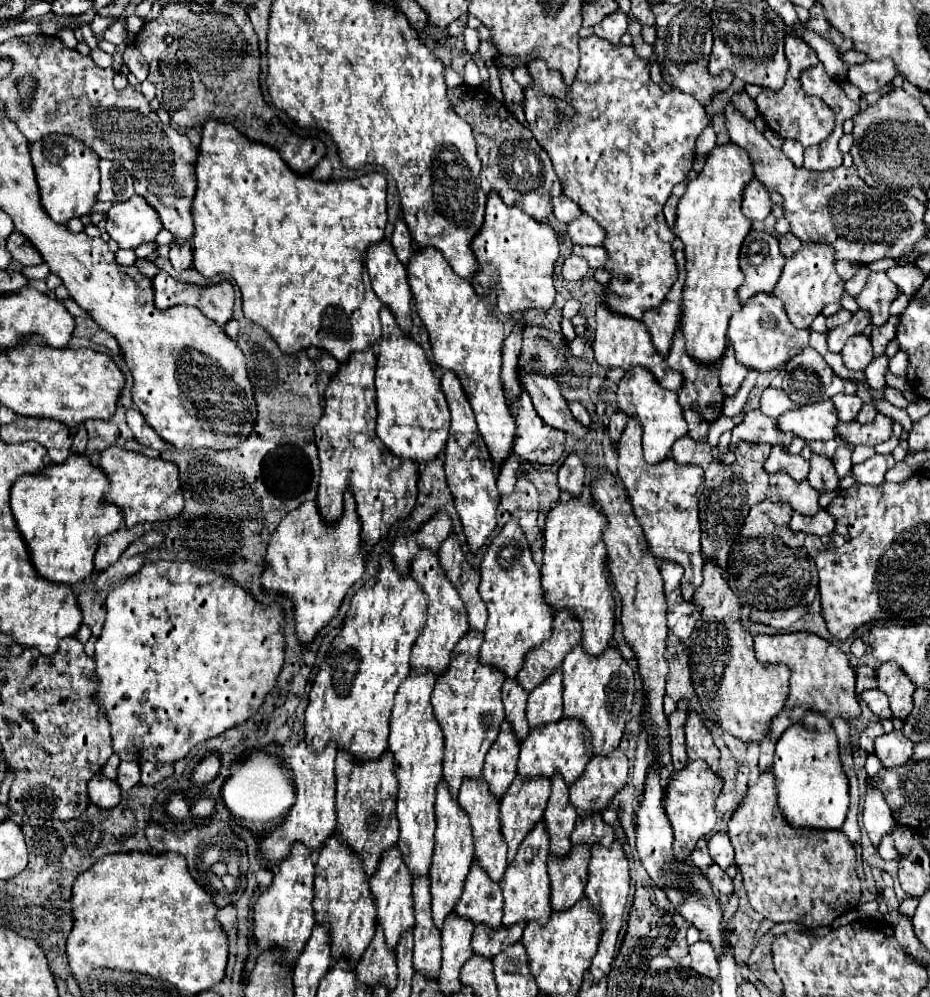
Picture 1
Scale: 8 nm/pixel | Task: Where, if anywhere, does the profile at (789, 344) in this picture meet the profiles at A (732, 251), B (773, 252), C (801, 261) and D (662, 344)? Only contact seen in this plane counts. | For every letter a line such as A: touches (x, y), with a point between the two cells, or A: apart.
A: touches (729, 321)
B: touches (755, 294)
C: touches (787, 313)
D: apart

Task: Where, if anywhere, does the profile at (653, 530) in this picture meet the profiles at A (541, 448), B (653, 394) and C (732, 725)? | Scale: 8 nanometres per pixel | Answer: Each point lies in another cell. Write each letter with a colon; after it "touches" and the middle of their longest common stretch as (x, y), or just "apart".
A: apart
B: touches (642, 442)
C: touches (701, 581)

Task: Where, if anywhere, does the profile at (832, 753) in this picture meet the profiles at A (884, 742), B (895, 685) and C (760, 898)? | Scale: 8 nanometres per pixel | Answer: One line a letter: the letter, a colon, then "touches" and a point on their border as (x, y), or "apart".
A: apart
B: apart
C: touches (786, 818)

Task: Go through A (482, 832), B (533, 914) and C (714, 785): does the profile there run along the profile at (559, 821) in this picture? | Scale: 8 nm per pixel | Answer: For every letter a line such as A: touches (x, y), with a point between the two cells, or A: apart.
A: apart
B: touches (548, 834)
C: apart

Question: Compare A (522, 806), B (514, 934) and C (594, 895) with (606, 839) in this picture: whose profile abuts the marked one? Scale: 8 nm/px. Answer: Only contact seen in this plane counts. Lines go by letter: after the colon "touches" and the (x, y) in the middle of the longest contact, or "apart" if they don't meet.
A: apart
B: apart
C: touches (603, 844)

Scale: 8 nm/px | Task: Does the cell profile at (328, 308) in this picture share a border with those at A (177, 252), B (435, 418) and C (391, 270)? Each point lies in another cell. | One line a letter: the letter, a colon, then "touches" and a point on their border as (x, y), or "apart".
A: touches (192, 253)
B: touches (380, 323)
C: touches (368, 274)

